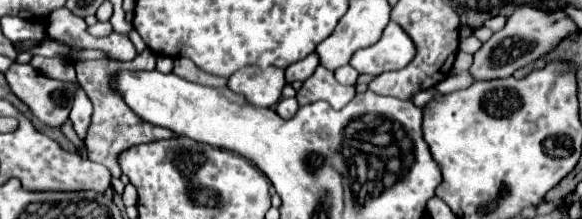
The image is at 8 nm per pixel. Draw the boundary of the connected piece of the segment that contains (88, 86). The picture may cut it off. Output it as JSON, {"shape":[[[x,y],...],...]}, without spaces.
{"shape":[[[145,49],[143,53],[137,53],[137,57],[133,61],[121,63],[121,61],[109,61],[109,59],[91,59],[91,61],[81,61],[75,63],[75,71],[77,71],[77,81],[83,87],[83,91],[87,93],[87,97],[91,99],[95,111],[93,111],[93,121],[87,133],[87,155],[91,161],[105,165],[113,177],[121,177],[121,169],[117,163],[117,157],[121,151],[139,145],[139,143],[149,143],[149,141],[159,141],[159,139],[175,139],[179,135],[171,133],[169,129],[163,127],[155,127],[143,119],[139,119],[131,107],[123,101],[123,97],[119,97],[119,93],[115,93],[115,89],[111,89],[111,77],[115,77],[115,73],[129,69],[129,71],[153,71],[155,69],[155,61],[157,55],[151,49]]]}

